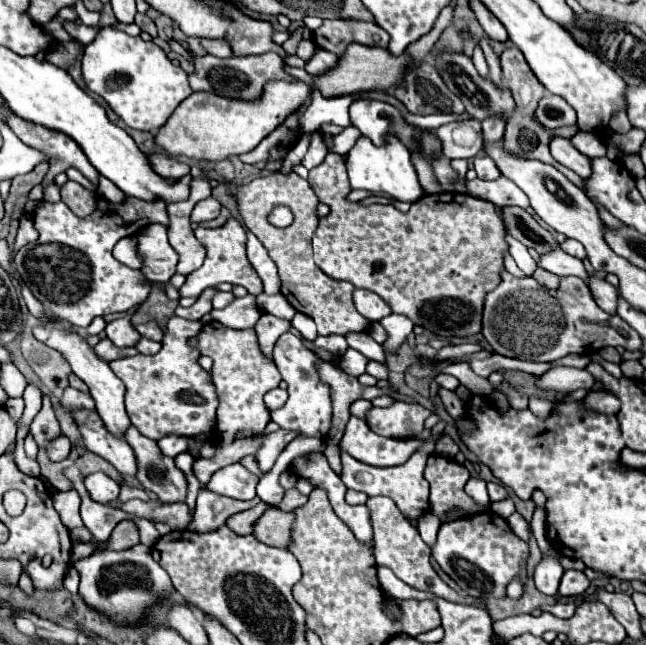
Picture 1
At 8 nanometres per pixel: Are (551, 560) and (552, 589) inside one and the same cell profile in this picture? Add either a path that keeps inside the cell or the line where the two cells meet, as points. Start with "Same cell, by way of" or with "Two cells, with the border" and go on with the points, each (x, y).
Same cell, by way of (550, 575)

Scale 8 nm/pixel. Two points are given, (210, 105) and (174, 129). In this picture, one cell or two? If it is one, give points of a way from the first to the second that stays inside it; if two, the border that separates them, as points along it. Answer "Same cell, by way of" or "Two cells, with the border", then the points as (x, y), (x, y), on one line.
Same cell, by way of (193, 117)

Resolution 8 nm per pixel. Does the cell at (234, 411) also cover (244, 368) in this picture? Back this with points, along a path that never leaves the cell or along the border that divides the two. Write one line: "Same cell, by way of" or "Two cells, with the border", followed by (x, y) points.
Same cell, by way of (238, 402)

